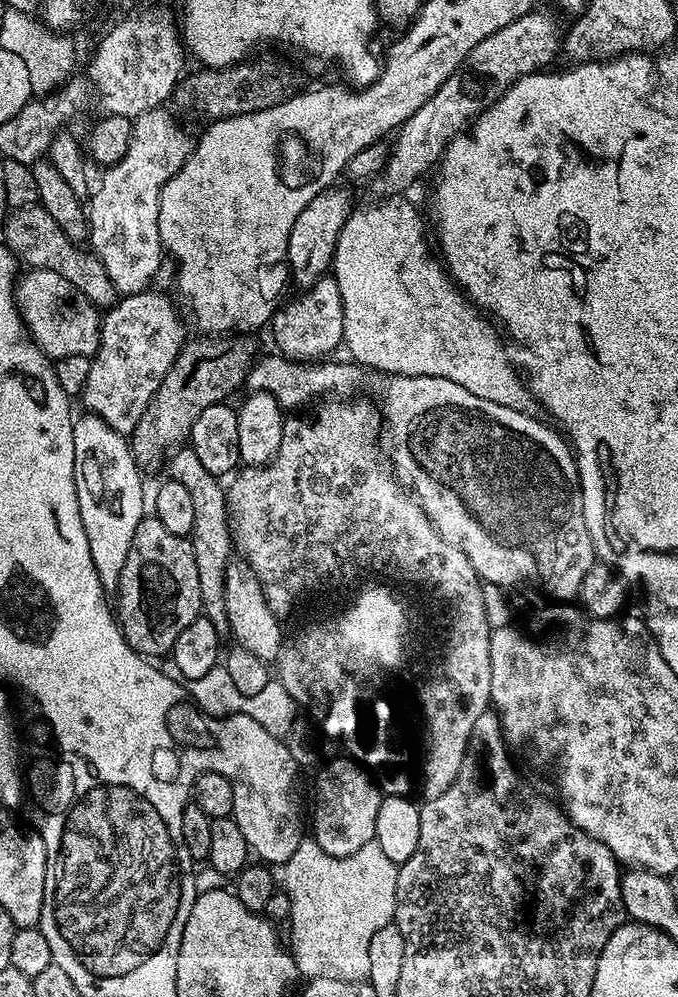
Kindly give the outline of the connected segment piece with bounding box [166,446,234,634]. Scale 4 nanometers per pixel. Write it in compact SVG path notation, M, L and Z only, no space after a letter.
M181 446L171 453L167 461L167 475L173 480L182 482L194 502L194 526L192 527L192 549L194 562L198 562L198 590L202 615L214 622L214 630L222 634L228 632L228 615L226 614L226 586L224 571L228 569L231 555L234 552L234 541L230 535L230 521L226 505L226 488L217 477L212 476L198 462L198 456L190 446Z

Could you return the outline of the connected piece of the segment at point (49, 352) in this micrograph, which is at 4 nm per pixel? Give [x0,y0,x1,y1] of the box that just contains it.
[14,268,101,358]

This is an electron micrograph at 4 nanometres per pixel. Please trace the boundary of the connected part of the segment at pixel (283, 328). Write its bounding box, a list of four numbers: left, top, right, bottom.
[270,274,344,362]

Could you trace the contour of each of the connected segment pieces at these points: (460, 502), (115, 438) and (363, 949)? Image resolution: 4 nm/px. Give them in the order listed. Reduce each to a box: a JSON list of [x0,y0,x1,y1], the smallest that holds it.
[[382,375,597,602],[72,415,146,590],[278,838,398,981]]

